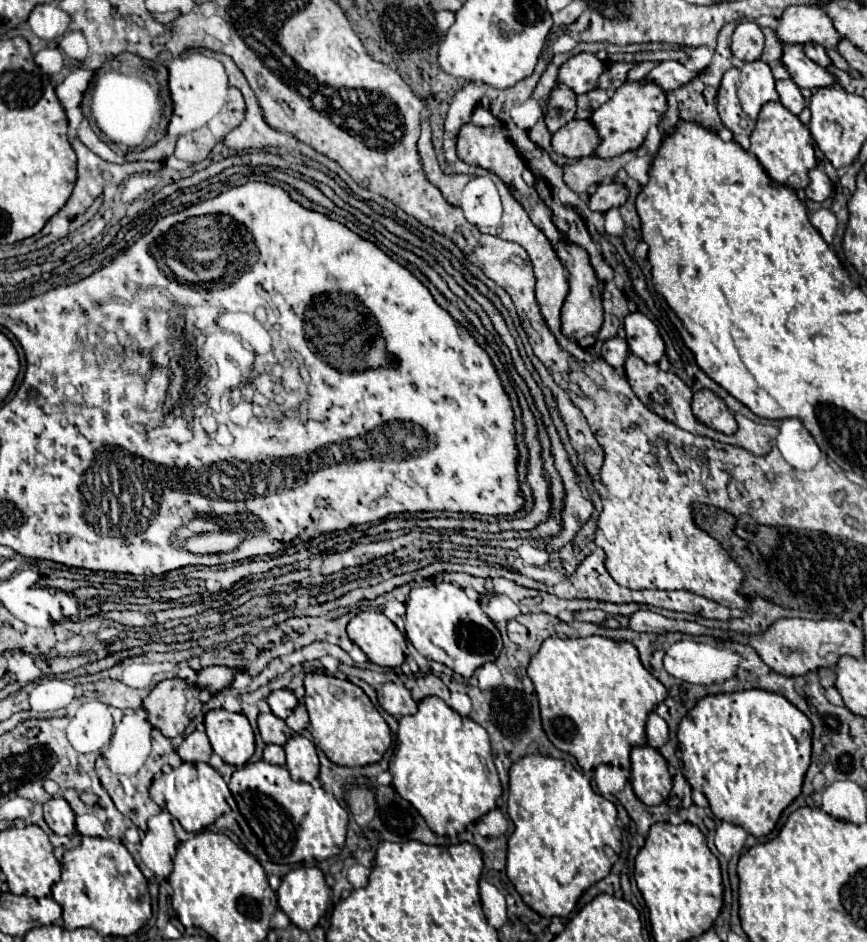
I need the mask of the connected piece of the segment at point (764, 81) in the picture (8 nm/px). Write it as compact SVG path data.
M755 60L755 62L745 64L743 68L731 68L725 72L721 86L719 86L719 94L717 94L717 110L719 110L721 122L735 136L751 136L759 110L769 100L779 100L771 68L763 60Z

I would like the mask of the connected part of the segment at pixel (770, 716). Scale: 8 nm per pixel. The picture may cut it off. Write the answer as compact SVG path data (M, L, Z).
M745 690L701 698L679 724L679 750L689 784L701 784L711 812L729 824L745 828L757 838L771 834L781 812L801 794L805 772L811 764L811 722L781 694L765 690Z

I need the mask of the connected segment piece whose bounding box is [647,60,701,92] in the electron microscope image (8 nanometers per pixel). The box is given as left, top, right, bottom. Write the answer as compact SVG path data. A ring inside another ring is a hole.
M667 60L667 62L661 62L657 68L653 68L647 74L647 80L657 80L657 84L661 84L661 88L665 88L665 92L673 92L673 90L681 88L683 84L691 82L699 74L701 74L701 70L689 70L679 60Z

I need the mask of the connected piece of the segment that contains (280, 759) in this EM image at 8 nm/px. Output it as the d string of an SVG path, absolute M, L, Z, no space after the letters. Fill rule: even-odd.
M269 744L269 746L265 746L265 750L263 750L263 760L269 762L269 764L279 764L279 766L283 766L283 764L285 764L285 750L283 750L281 746Z

